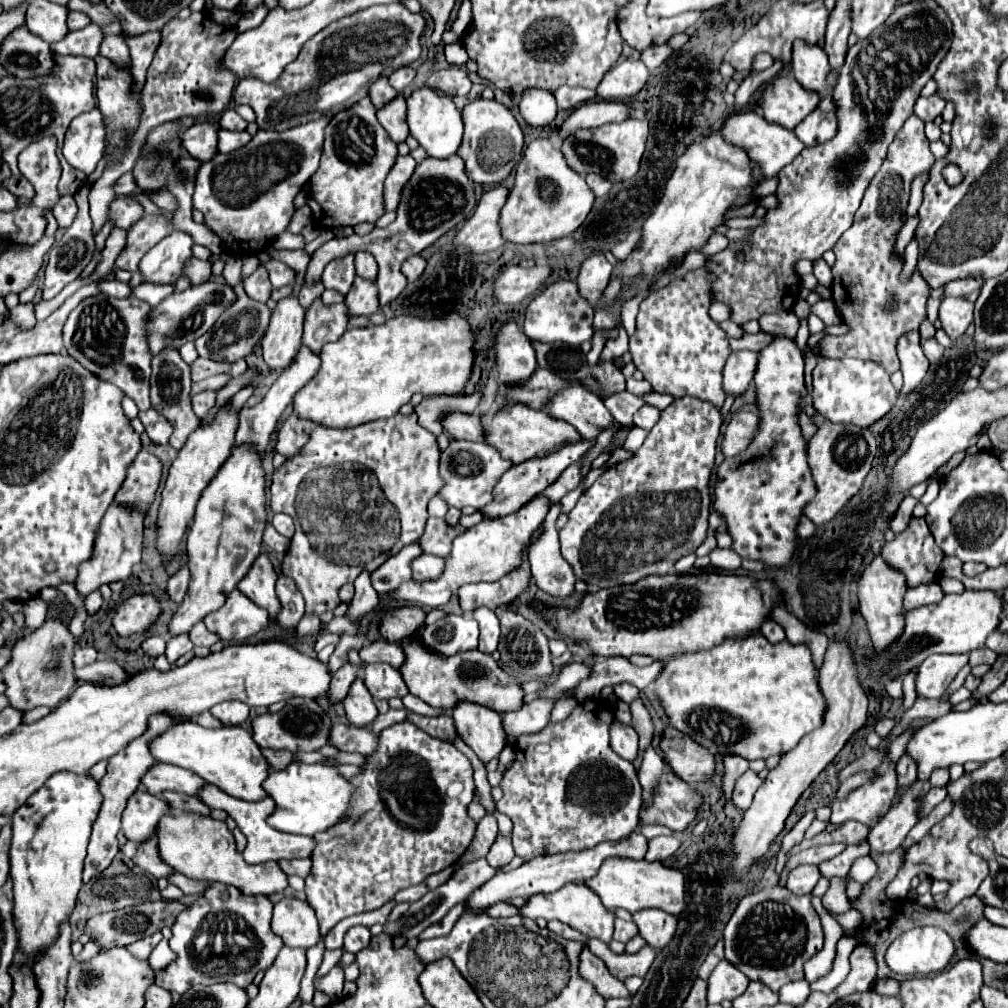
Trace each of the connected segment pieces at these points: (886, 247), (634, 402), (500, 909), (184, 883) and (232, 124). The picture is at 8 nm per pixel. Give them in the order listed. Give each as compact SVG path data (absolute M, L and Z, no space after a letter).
M912 116L890 144L888 156L880 172L870 182L864 200L854 216L854 224L840 236L834 246L836 264L832 268L832 296L842 322L846 322L852 330L844 336L822 338L820 346L824 358L874 360L890 372L896 372L900 368L896 356L896 338L900 338L904 330L918 328L926 318L926 300L930 296L930 290L918 272L914 272L908 284L902 284L898 280L902 260L896 260L892 256L892 248L898 230L906 222L910 184L916 176L928 172L932 164L934 156L928 148L924 122L918 116Z
M618 392L618 394L612 394L604 400L604 406L610 410L610 414L614 416L614 420L620 424L620 426L630 426L632 424L632 416L634 412L642 406L644 402L630 394L630 392Z
M500 902L496 906L492 906L492 910L488 910L490 916L494 918L504 918L504 916L518 916L520 914L520 908L508 904L508 902Z
M172 874L170 878L170 884L176 884L184 894L202 894L210 884L208 882L200 882L200 880L192 880L192 878L188 878L188 876L184 876L184 874Z
M226 108L220 116L220 126L226 130L244 130L248 122L240 114L236 114L232 108Z

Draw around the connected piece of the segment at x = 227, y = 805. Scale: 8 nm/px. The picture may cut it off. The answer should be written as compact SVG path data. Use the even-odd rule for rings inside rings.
M204 786L204 790L198 794L210 808L222 808L228 812L228 816L232 816L238 824L238 828L246 834L248 838L248 846L244 850L244 860L248 864L264 864L268 860L292 860L292 858L310 858L312 850L316 846L316 840L312 836L298 836L298 834L284 834L274 830L272 826L268 826L266 818L274 812L274 800L272 798L264 798L260 802L244 802L238 800L226 792L222 792L218 786Z

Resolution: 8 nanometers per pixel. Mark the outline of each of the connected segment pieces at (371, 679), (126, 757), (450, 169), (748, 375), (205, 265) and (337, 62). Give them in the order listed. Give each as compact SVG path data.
M368 664L364 668L364 684L378 700L390 700L394 696L406 696L408 686L402 680L400 670L388 664Z
M152 714L152 718L148 718L148 728L146 732L136 738L136 742L130 742L124 750L120 750L120 754L114 754L108 760L108 772L106 776L100 780L100 792L104 794L104 802L100 808L100 814L94 822L92 828L92 836L90 836L90 844L88 844L88 856L86 856L86 864L84 864L84 882L88 882L92 876L100 874L102 870L106 870L110 866L110 862L114 860L114 856L120 852L118 848L118 832L120 832L120 818L122 812L128 804L128 798L140 788L144 774L158 762L152 754L148 744L158 738L160 734L164 734L168 728L172 728L178 720L170 714Z
M456 154L446 160L428 156L426 160L422 160L416 166L412 178L402 188L402 198L396 208L396 220L382 230L374 228L368 236L352 234L352 236L344 236L344 238L332 238L330 242L322 244L312 254L312 260L310 260L310 266L306 272L306 282L310 284L310 282L318 280L322 274L322 268L326 266L328 260L332 260L336 256L346 256L348 250L368 250L376 256L376 262L380 266L376 286L378 286L378 300L380 300L380 308L382 308L388 302L392 302L406 286L406 278L400 272L402 262L410 256L420 254L424 248L434 244L442 234L446 234L454 226L468 220L468 216L472 214L474 208L476 208L474 184L470 182L470 178L464 172L464 160Z
M742 350L742 352L728 356L728 362L722 370L722 376L724 376L722 390L726 394L732 394L732 396L738 398L746 392L746 388L750 386L750 382L754 378L756 358L758 358L758 354L748 352L748 350Z
M192 258L192 266L188 266L188 270L184 270L184 272L186 272L186 276L192 280L192 284L202 284L202 282L208 280L208 276L210 276L210 272L212 272L210 268L212 268L210 262Z
M398 2L358 10L314 34L276 82L256 82L256 78L238 82L234 88L234 102L250 104L256 112L256 124L268 130L286 130L320 116L334 116L358 102L368 92L372 80L384 74L390 76L400 66L412 64L420 56L422 30L422 14L412 14Z

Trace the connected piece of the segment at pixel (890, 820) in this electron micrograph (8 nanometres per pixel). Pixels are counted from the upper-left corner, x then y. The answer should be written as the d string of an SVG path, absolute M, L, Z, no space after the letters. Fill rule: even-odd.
M916 782L902 798L900 804L896 804L878 824L872 826L870 834L868 834L868 842L870 842L870 848L872 852L878 852L878 854L884 854L884 852L892 852L896 848L900 848L902 840L906 838L906 834L910 832L910 828L920 820L918 816L918 802L922 800L922 796L928 792L928 782Z

